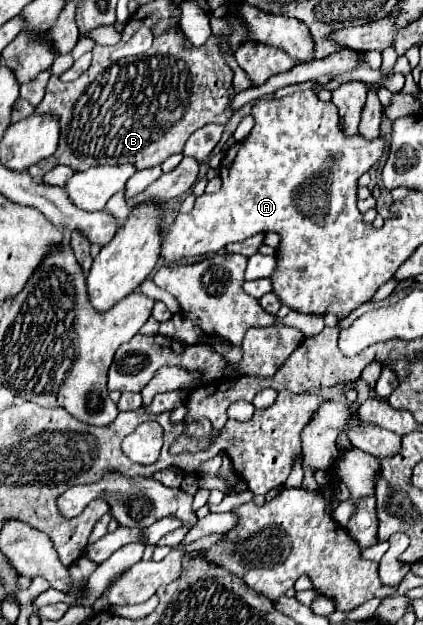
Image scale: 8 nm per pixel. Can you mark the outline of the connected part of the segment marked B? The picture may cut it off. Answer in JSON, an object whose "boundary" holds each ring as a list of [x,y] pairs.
{"boundary":[[[166,32],[154,40],[152,50],[144,56],[112,62],[110,54],[112,46],[96,46],[92,50],[90,68],[74,82],[64,84],[58,76],[50,76],[46,96],[42,98],[40,106],[36,106],[36,112],[50,114],[60,122],[60,140],[56,152],[50,158],[28,168],[32,178],[42,178],[58,164],[70,166],[74,172],[82,172],[98,164],[118,166],[126,162],[130,162],[138,170],[152,168],[162,164],[168,156],[182,152],[186,140],[198,128],[210,122],[225,125],[230,120],[231,102],[234,98],[234,90],[230,89],[232,70],[226,66],[218,48],[218,38],[214,34],[202,48],[184,50],[180,46],[180,36],[176,32]]]}

